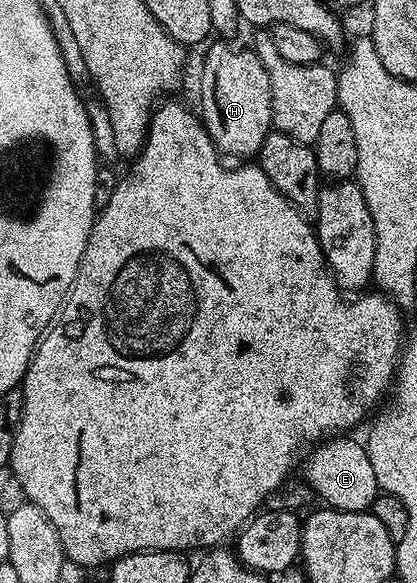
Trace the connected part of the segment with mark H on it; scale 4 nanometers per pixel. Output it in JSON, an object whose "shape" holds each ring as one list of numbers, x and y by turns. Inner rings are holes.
{"shape":[[217,40,217,43,205,54,205,63,201,66,201,110,199,117,208,132,214,147,222,155,230,154,237,160,249,160,260,155,261,145,273,126,273,101,271,100,271,84,263,64,252,49,236,50,228,46,228,41]]}

